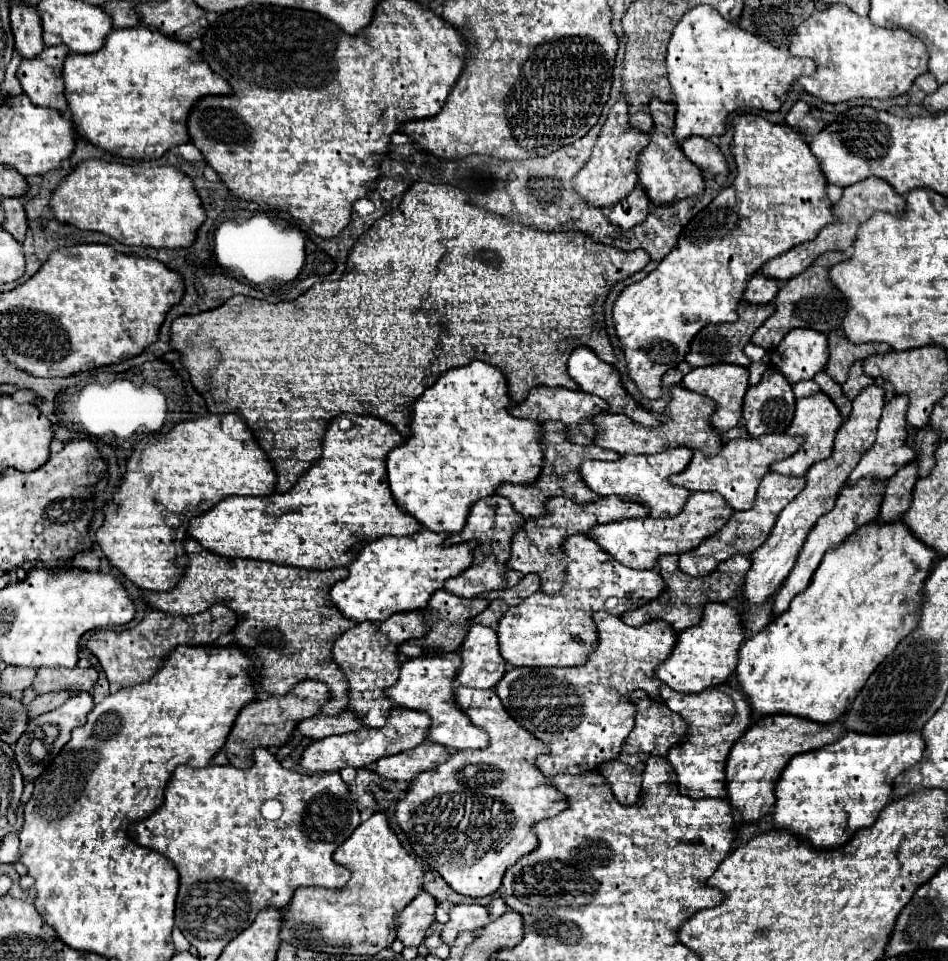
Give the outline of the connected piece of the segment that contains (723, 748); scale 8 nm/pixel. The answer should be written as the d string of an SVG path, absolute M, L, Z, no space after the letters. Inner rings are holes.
M666 684L660 686L660 698L662 702L680 714L686 724L688 732L682 740L682 744L676 744L668 750L666 760L676 772L676 786L680 794L688 798L726 798L724 788L724 764L730 752L730 746L746 732L746 728L752 724L750 718L750 704L748 700L732 686L720 684L710 686L696 694L684 694L668 688Z

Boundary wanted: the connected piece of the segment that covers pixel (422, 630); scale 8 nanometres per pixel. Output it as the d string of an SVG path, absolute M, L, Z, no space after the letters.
M398 612L384 622L362 622L344 632L334 640L332 656L336 664L344 670L348 680L348 708L354 712L362 724L370 728L384 726L384 720L394 708L394 704L384 696L384 688L392 686L398 678L398 646L410 638L420 638L426 634L426 626L420 612Z

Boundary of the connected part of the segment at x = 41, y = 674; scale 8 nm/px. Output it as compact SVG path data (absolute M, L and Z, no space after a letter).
M40 668L32 690L36 694L48 694L48 692L90 692L92 686L98 680L98 672L94 668Z

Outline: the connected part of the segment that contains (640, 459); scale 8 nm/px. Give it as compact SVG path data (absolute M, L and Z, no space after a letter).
M670 448L658 454L642 454L642 456L634 456L634 454L624 454L614 462L602 462L602 460L586 460L582 462L582 466L578 466L578 474L580 478L586 480L586 486L600 494L600 496L620 496L622 500L630 500L630 502L638 502L640 506L648 508L648 516L652 518L666 518L666 516L676 516L688 496L688 490L682 486L672 486L668 482L670 474L682 472L686 468L686 464L690 462L692 452L690 448Z

